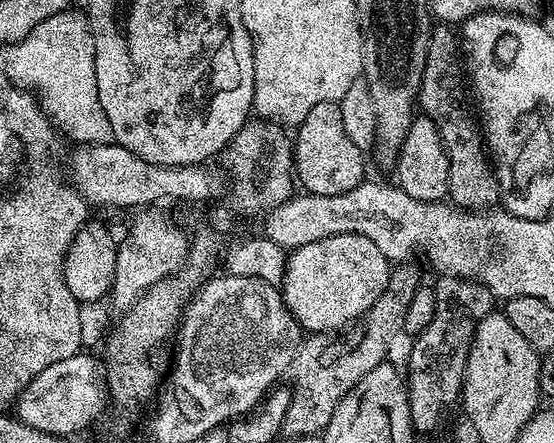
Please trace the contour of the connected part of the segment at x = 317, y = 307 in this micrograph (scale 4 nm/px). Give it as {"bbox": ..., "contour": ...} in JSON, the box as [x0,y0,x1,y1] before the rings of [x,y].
{"bbox":[280,235,391,334],"contour":[[[332,235],[289,250],[280,292],[290,314],[307,334],[337,334],[357,322],[388,287],[391,262],[364,235]]]}

